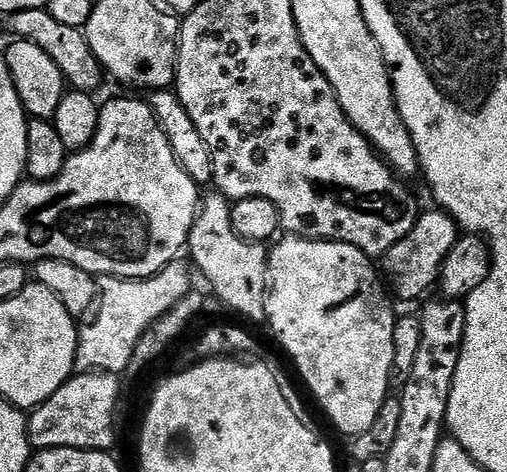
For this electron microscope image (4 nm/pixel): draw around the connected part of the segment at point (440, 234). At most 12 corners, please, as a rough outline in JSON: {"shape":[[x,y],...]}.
{"shape":[[433,210],[386,252],[382,271],[406,301],[437,282],[460,234]]}

